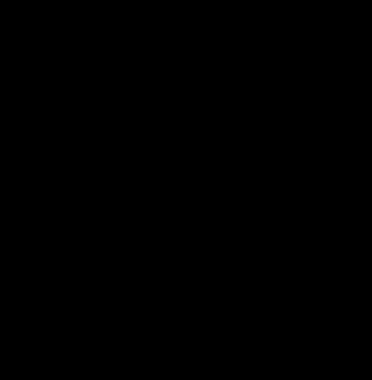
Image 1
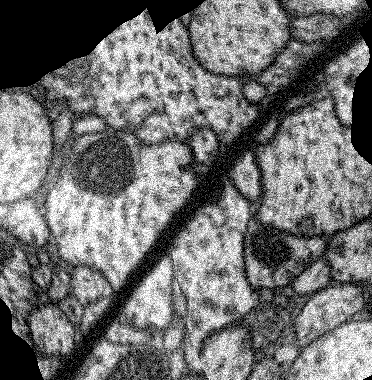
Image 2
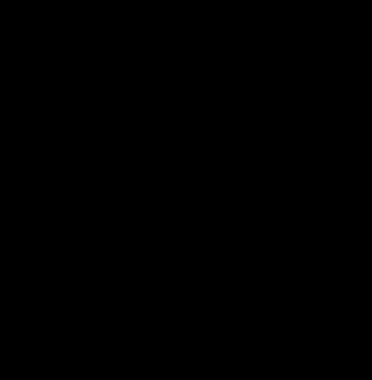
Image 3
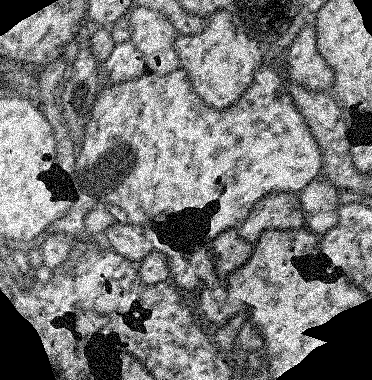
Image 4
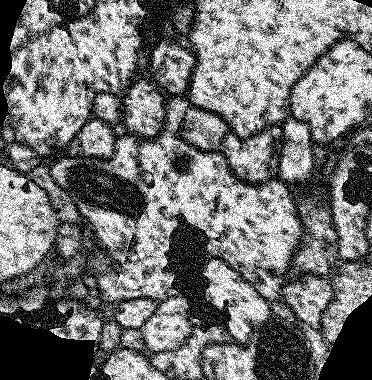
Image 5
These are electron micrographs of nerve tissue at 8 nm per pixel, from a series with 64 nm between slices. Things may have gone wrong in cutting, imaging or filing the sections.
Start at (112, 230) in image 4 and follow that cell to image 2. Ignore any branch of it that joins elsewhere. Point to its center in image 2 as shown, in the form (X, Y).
(158, 128)

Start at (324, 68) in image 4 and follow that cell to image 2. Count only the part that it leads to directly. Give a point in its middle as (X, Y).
(227, 359)

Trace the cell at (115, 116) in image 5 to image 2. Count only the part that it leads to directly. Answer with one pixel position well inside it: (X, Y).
(204, 145)

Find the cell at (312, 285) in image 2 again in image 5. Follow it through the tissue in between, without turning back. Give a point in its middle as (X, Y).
(296, 154)

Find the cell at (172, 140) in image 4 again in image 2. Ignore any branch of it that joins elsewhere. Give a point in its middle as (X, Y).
(143, 213)

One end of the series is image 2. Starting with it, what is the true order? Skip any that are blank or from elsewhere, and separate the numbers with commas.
2, 5, 4

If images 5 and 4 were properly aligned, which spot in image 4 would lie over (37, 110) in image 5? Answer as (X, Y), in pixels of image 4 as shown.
(75, 284)

